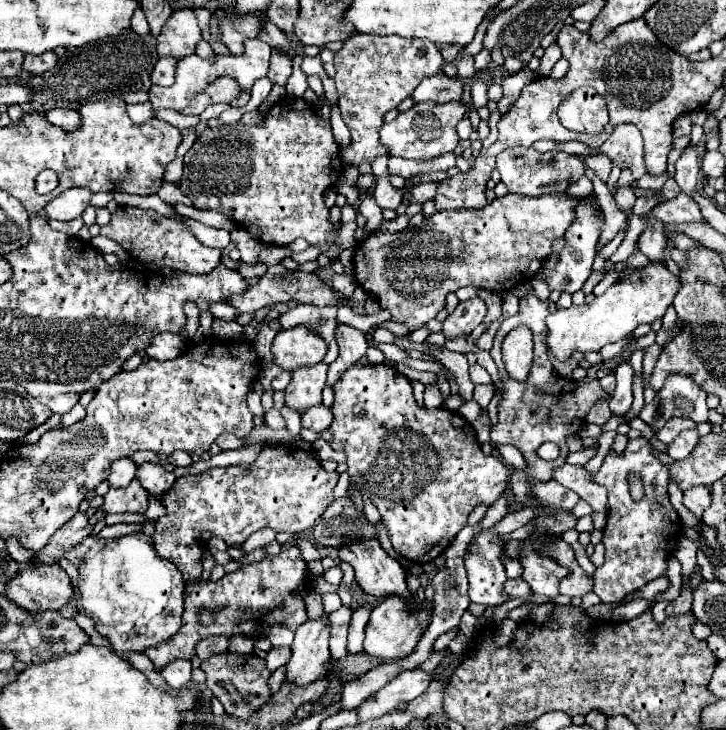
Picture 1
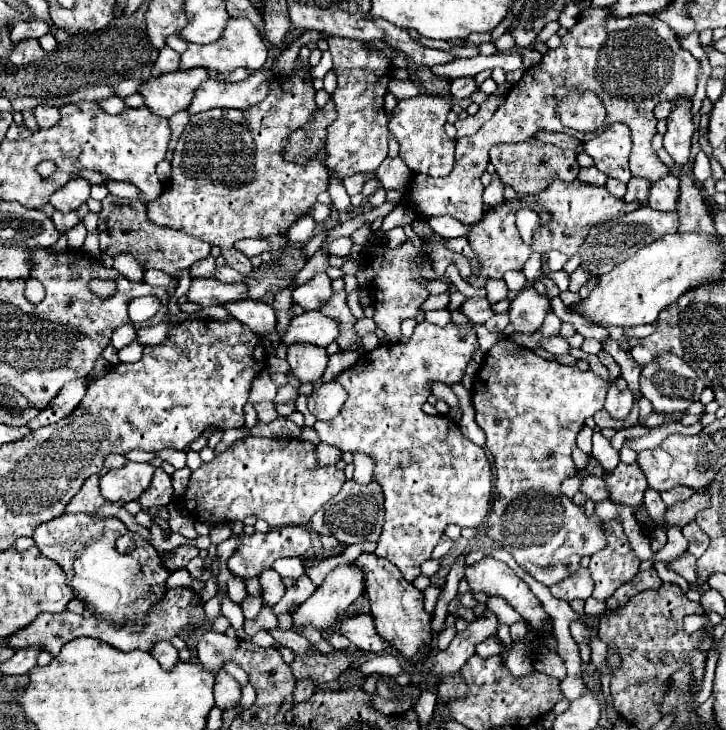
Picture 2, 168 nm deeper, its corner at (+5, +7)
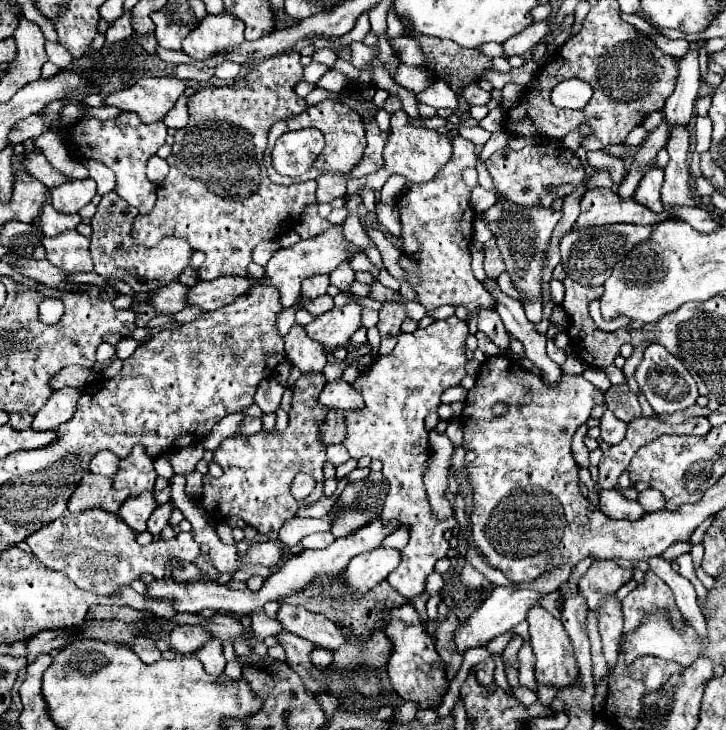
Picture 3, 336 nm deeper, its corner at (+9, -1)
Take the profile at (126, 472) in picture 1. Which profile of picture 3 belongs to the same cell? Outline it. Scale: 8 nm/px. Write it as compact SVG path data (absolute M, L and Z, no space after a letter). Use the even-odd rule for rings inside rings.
M100 451L92 463L90 463L90 471L92 473L98 473L98 475L106 475L106 477L112 477L118 469L118 457L112 453L112 451Z

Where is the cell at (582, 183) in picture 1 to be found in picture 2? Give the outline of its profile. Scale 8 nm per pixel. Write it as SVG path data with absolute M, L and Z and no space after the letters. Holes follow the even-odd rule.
M588 167L588 169L582 169L580 171L580 177L578 179L582 183L590 183L590 185L606 185L608 175L604 175L602 171L598 171L596 167Z

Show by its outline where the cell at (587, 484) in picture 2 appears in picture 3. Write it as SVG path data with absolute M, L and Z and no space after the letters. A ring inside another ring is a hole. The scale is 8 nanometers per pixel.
M614 489L600 491L600 511L604 511L612 519L628 519L636 521L644 515L644 509L636 501L628 501Z

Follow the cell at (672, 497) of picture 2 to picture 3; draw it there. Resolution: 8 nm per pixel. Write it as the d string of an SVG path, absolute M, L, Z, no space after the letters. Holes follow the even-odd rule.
M648 487L646 491L640 493L638 503L642 505L642 509L644 509L646 513L654 513L654 511L660 511L660 509L666 507L666 499L664 499L664 495L662 495L660 491L652 489L652 487Z

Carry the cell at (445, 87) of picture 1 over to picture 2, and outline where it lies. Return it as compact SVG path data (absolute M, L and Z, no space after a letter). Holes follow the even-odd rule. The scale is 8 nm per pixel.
M456 77L456 79L452 79L452 85L450 85L450 93L456 99L466 99L476 89L478 89L478 85L476 85L474 77Z

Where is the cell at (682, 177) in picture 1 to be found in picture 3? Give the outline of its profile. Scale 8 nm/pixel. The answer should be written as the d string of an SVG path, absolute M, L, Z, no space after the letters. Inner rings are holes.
M690 43L690 51L680 59L680 77L676 81L674 93L664 103L664 119L668 127L686 127L694 113L694 101L700 87L700 69L698 69L698 45Z

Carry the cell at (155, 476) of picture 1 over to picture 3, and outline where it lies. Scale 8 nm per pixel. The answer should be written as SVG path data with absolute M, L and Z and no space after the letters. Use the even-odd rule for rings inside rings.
M154 491L142 493L140 497L130 497L120 507L120 517L134 529L134 531L146 531L146 521L152 515L152 511L158 507L154 499Z

